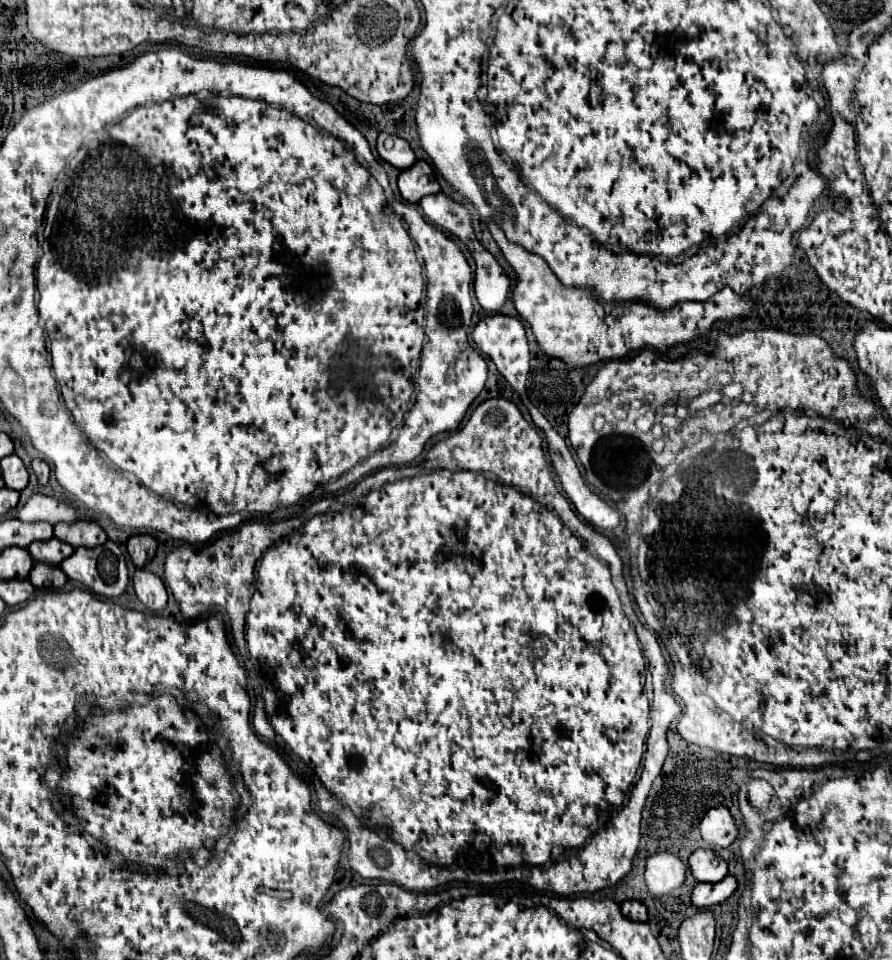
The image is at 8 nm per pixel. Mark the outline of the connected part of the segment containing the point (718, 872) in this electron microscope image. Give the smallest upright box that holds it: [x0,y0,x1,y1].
[688,847,728,883]

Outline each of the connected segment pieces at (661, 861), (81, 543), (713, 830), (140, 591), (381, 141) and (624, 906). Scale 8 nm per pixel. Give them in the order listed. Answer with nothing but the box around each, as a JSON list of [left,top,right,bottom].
[[646,853,686,895],[54,521,108,547],[700,807,738,847],[134,569,168,613],[378,133,416,169],[620,901,648,921]]

